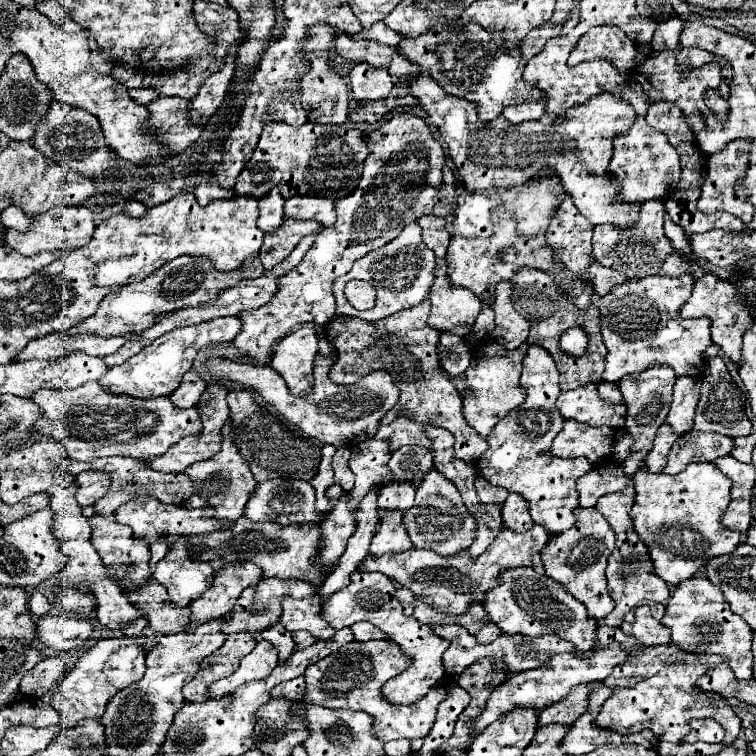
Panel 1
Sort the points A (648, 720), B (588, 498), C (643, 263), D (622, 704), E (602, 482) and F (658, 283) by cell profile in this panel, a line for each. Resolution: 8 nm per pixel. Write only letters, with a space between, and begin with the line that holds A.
A D
B E
C
F

